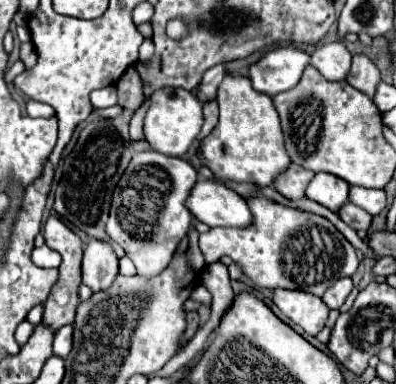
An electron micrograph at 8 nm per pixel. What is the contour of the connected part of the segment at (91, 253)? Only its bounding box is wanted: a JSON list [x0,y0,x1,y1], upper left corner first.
[83,239,119,293]

